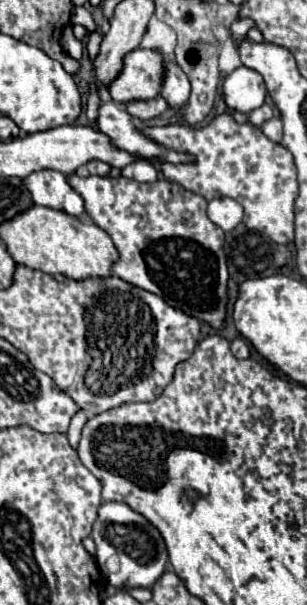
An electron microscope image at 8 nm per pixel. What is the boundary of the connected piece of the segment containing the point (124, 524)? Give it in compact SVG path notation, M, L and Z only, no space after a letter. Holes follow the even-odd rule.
M103 503L97 511L97 519L93 523L91 537L97 545L97 565L103 573L103 577L115 585L115 587L151 587L165 571L167 563L167 549L163 543L161 533L137 511L133 511L125 503ZM117 555L119 559L119 571L109 573L105 563L109 557Z

